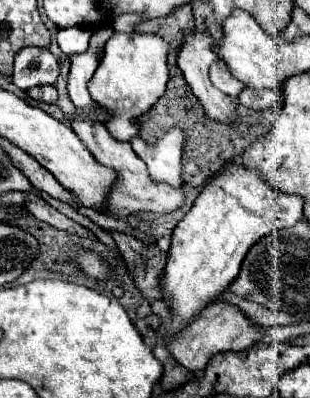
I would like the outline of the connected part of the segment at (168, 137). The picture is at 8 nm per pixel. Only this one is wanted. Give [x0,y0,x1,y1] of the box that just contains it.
[131,127,185,187]

